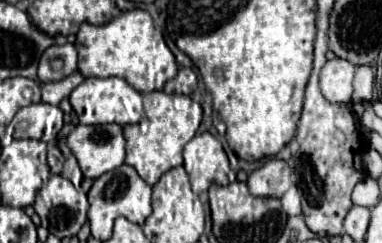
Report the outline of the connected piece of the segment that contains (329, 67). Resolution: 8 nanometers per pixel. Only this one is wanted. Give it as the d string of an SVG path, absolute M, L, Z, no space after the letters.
M332 59L326 61L326 65L320 71L320 89L322 95L330 103L350 105L352 103L352 77L354 77L356 65L352 65L346 59Z

